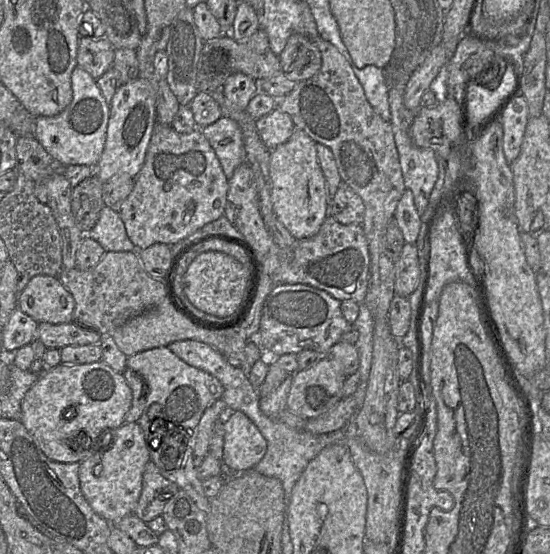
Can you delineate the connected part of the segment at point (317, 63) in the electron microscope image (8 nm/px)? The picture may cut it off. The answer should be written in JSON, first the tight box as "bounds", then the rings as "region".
{"bounds":[279,34,322,82],"region":[[[302,34],[289,37],[279,59],[282,73],[294,82],[310,79],[322,64],[319,49],[312,39]]]}

